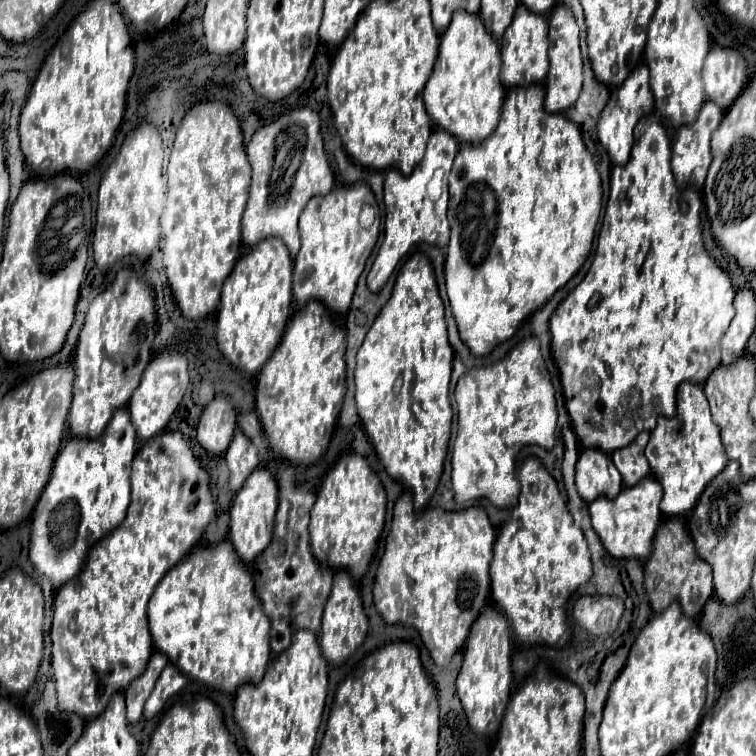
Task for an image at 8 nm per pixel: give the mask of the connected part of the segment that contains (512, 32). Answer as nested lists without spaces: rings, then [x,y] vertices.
[[[523,4],[517,6],[515,16],[505,30],[501,38],[501,56],[503,56],[503,66],[501,66],[501,84],[503,86],[529,86],[543,82],[547,76],[547,16],[529,12]]]

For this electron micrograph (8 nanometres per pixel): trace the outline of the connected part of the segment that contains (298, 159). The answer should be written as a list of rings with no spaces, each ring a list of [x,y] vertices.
[[[295,108],[275,122],[261,126],[247,144],[247,156],[253,168],[251,196],[243,212],[243,242],[253,246],[263,238],[281,238],[291,256],[299,252],[299,228],[297,220],[309,196],[327,194],[333,188],[333,170],[329,166],[323,136],[321,118],[311,108]]]

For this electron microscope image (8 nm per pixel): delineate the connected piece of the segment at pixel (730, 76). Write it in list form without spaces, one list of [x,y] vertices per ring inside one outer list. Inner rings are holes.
[[[715,44],[705,58],[703,84],[707,98],[727,110],[747,84],[745,58],[735,48]]]

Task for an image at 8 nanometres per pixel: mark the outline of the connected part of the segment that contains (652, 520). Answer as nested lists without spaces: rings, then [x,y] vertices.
[[[645,476],[639,484],[633,488],[623,486],[617,498],[607,498],[599,496],[589,504],[591,512],[591,524],[595,532],[599,534],[603,546],[611,556],[615,558],[639,558],[645,560],[651,554],[651,542],[653,534],[657,530],[657,524],[661,520],[661,484],[657,482],[655,476]]]

